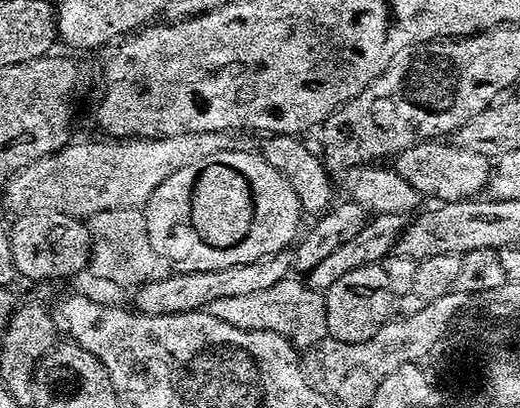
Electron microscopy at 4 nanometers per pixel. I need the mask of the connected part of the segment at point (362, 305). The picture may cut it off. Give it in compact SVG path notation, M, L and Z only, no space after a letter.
M382 265L361 267L349 272L326 292L325 297L328 332L330 337L337 341L345 343L369 341L379 333L382 326L387 325L392 317L393 295L390 290L389 276Z

